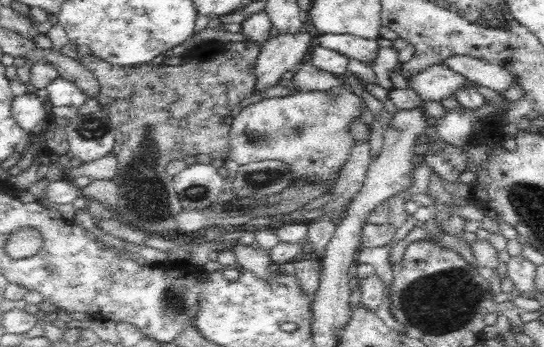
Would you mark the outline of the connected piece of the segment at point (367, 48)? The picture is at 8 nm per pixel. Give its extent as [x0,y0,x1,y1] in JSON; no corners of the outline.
[318,34,380,66]

